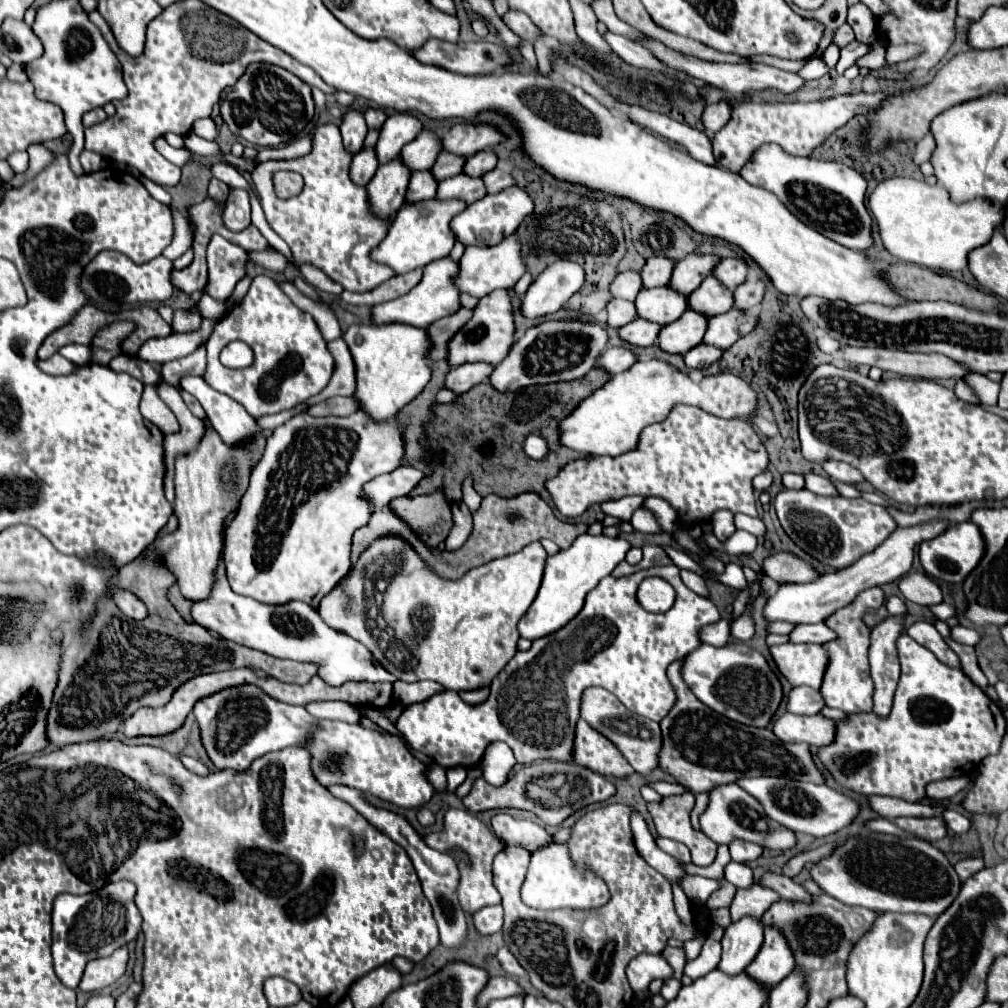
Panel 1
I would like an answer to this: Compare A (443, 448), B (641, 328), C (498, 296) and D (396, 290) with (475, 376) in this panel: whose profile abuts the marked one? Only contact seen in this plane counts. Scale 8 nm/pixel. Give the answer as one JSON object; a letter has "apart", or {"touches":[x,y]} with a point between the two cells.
{"A":{"touches":[474,386]},"B":"apart","C":{"touches":[473,362]},"D":"apart"}

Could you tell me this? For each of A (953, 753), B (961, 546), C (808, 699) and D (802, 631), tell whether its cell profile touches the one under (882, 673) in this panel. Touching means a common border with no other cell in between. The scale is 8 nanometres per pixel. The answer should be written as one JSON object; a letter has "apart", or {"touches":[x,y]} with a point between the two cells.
{"A":{"touches":[896,684]},"B":"apart","C":"apart","D":"apart"}

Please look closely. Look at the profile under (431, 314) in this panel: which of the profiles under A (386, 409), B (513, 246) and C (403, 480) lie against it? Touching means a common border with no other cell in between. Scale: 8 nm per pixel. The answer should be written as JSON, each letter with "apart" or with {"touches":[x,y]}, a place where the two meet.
{"A":{"touches":[398,322]},"B":{"touches":[456,276]},"C":"apart"}

